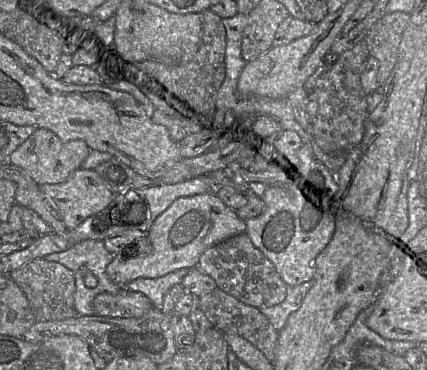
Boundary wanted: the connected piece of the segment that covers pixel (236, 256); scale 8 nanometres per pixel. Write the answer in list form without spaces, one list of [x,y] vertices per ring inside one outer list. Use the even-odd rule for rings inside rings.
[[[245,233],[207,248],[200,256],[197,267],[209,275],[216,282],[218,288],[225,293],[257,309],[279,305],[286,299],[287,285],[276,271],[273,263],[253,245],[251,239]]]

